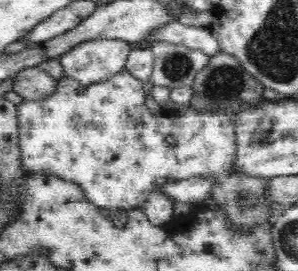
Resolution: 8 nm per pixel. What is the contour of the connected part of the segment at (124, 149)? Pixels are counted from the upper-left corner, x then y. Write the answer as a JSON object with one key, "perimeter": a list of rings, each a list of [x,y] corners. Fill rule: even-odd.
{"perimeter":[[[127,69],[123,73],[116,74],[115,77],[111,77],[110,80],[99,82],[98,84],[89,85],[84,87],[77,81],[71,79],[71,77],[64,76],[62,79],[57,80],[57,89],[55,93],[51,93],[49,97],[45,97],[43,101],[29,101],[23,99],[22,103],[17,105],[18,120],[20,125],[20,144],[22,153],[22,168],[28,175],[35,172],[47,172],[55,174],[55,176],[63,177],[65,180],[71,180],[77,182],[79,186],[83,188],[87,199],[94,203],[98,208],[102,210],[106,209],[140,209],[141,205],[150,196],[155,185],[157,185],[157,179],[159,177],[165,177],[165,179],[185,180],[190,177],[203,176],[205,178],[215,178],[215,184],[211,189],[211,198],[217,201],[217,208],[223,212],[227,212],[229,215],[229,221],[235,232],[242,232],[243,229],[253,228],[255,225],[271,224],[273,217],[270,213],[270,205],[267,204],[266,196],[263,193],[266,191],[267,177],[250,177],[244,175],[244,173],[236,173],[236,169],[232,167],[236,156],[236,127],[232,116],[223,113],[222,111],[200,111],[195,109],[189,104],[189,107],[183,111],[183,113],[164,115],[152,113],[147,106],[145,106],[145,93],[144,84],[139,81],[131,73],[127,72]],[[167,137],[175,138],[175,144],[173,146],[166,143]]]}

